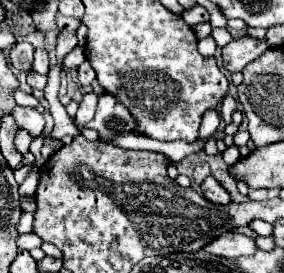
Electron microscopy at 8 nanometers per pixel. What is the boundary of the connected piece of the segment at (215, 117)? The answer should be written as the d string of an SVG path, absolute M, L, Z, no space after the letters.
M213 108L213 110L207 110L203 114L203 122L201 122L201 128L199 128L199 136L201 138L209 138L221 124L221 116L219 116L219 110Z

